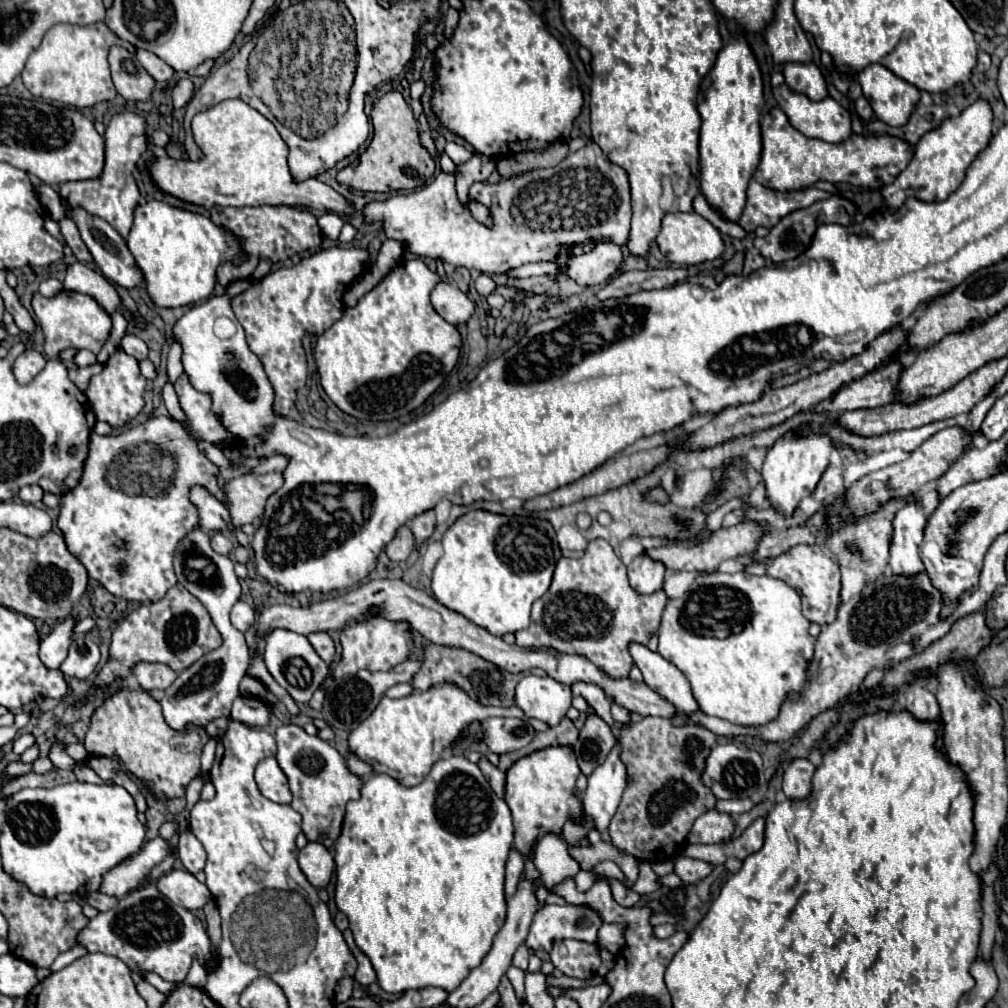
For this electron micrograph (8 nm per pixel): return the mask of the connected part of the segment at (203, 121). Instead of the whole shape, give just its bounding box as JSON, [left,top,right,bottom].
[144,100,354,216]

